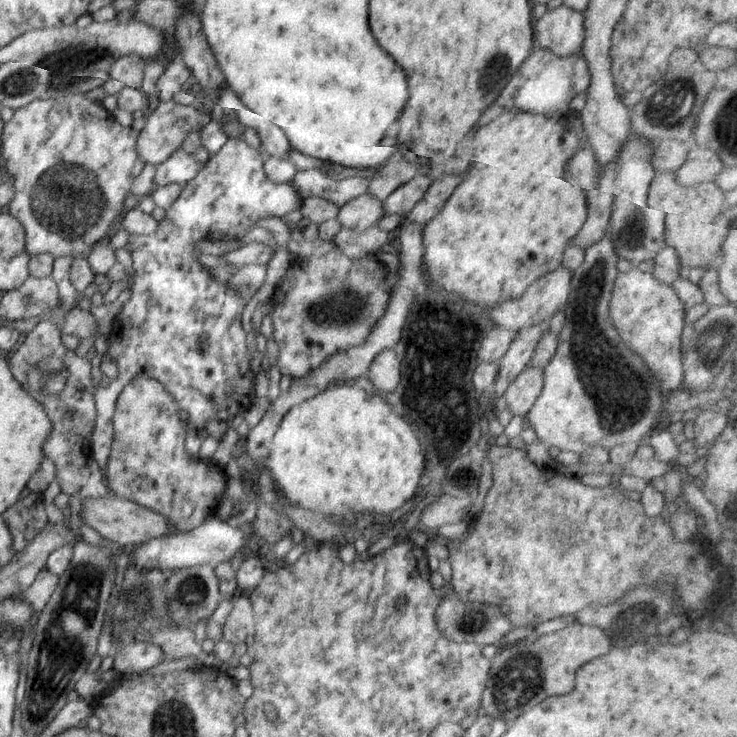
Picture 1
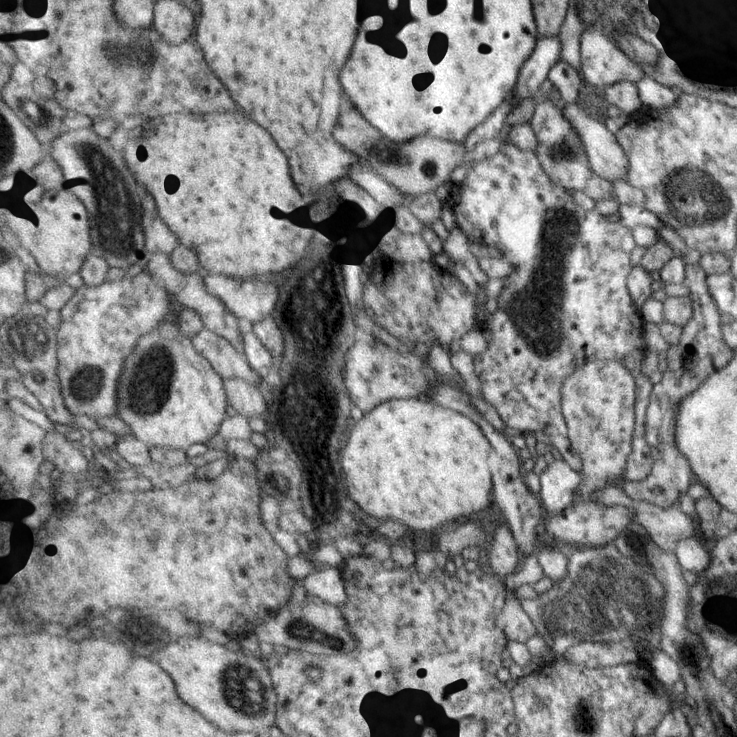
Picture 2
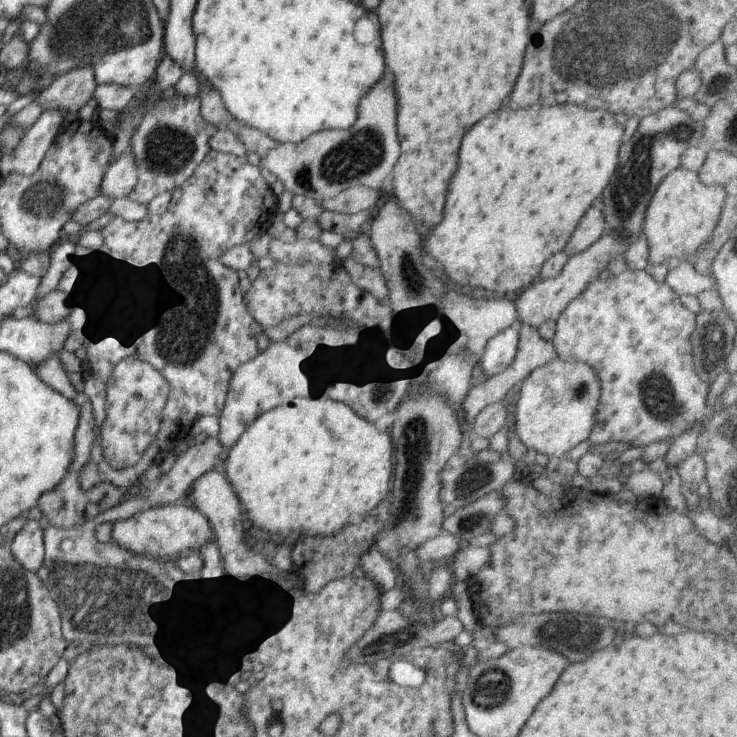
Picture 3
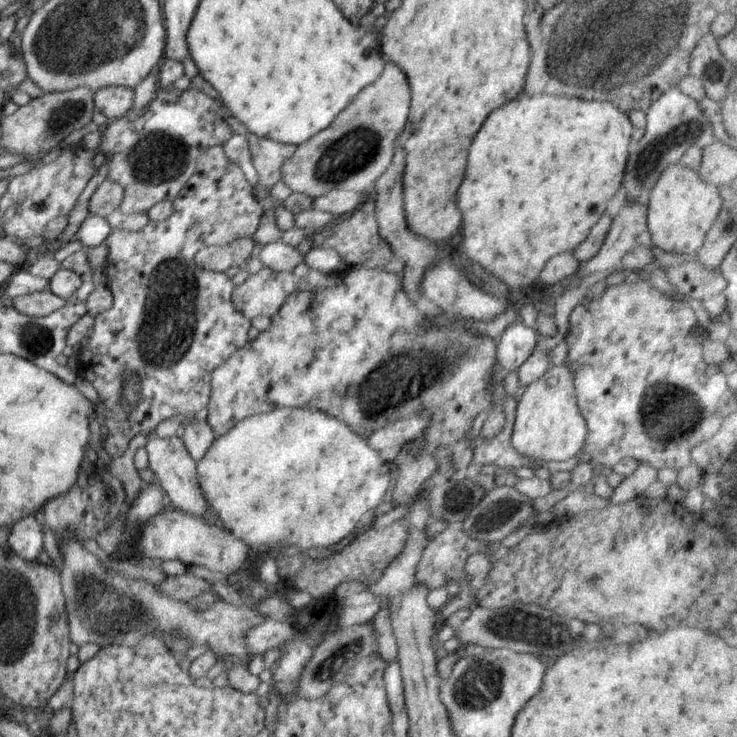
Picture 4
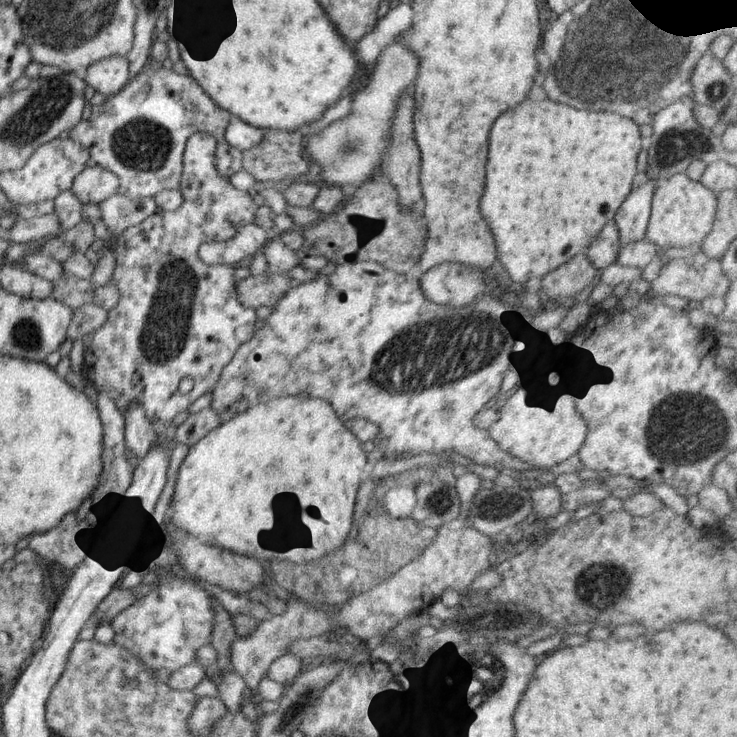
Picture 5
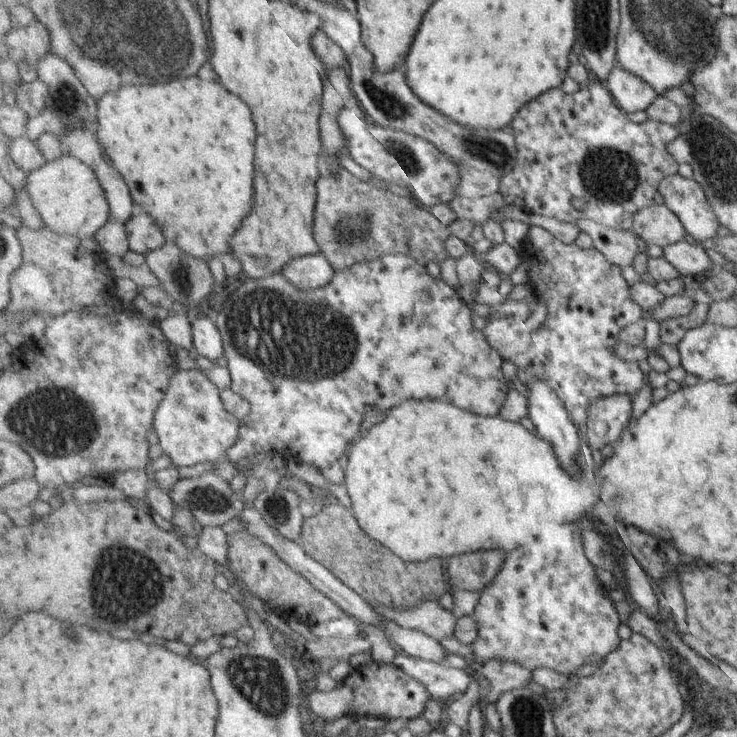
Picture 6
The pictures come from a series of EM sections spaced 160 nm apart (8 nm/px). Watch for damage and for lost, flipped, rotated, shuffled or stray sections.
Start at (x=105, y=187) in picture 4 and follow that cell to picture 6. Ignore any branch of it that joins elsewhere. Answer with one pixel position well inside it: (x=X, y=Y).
(x=656, y=225)

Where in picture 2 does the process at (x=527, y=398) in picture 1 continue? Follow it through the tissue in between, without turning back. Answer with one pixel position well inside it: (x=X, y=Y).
(x=246, y=399)

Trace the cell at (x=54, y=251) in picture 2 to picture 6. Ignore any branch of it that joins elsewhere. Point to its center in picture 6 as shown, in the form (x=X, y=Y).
(x=69, y=199)

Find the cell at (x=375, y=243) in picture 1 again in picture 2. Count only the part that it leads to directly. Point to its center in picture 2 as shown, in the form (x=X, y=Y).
(x=393, y=243)

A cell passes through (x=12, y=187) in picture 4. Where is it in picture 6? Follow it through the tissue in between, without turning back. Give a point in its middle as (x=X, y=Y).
(x=681, y=196)

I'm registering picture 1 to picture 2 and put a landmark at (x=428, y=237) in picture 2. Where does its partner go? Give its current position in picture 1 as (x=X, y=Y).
(x=315, y=234)

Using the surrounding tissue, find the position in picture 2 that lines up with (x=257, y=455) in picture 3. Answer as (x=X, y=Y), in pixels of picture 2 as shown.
(x=482, y=459)

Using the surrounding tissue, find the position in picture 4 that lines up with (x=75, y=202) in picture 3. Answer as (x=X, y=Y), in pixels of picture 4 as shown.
(x=73, y=206)

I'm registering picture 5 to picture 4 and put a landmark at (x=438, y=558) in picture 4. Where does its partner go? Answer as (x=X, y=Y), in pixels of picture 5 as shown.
(x=429, y=550)

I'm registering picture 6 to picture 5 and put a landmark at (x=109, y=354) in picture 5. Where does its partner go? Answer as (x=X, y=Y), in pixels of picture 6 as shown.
(x=632, y=374)

